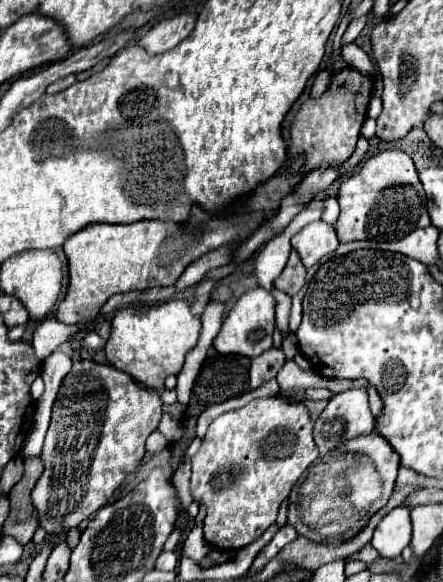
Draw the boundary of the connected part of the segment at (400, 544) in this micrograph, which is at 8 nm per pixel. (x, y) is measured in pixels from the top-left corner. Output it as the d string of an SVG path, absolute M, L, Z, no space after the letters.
M398 506L390 510L374 530L372 546L384 558L396 558L410 544L410 508Z

